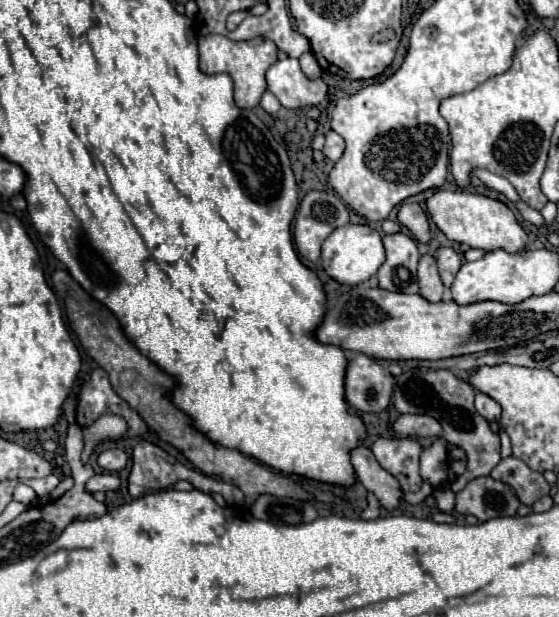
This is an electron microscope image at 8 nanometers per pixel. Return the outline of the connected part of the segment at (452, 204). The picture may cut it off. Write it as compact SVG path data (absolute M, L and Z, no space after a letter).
M436 190L430 198L426 198L426 210L432 222L438 226L438 230L446 234L448 240L460 244L464 242L470 248L482 248L486 252L502 248L506 252L518 252L528 242L526 232L518 224L514 212L500 200L488 198L484 194L472 194L464 190Z

